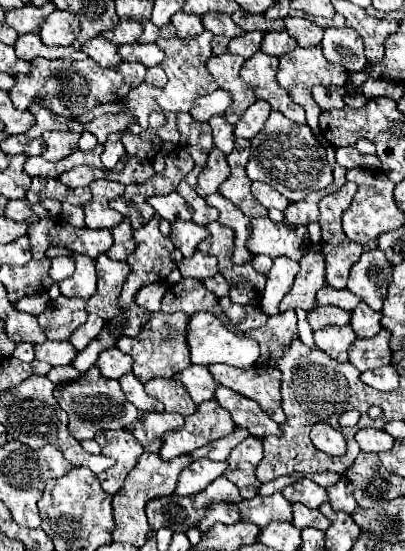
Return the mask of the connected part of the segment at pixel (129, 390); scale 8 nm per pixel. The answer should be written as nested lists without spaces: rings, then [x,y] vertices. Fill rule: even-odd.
[[[128,373],[118,381],[122,385],[124,395],[128,397],[130,403],[136,405],[138,411],[164,411],[164,405],[160,401],[156,401],[154,397],[148,397],[148,393],[144,391],[144,385],[134,377],[134,373]]]

